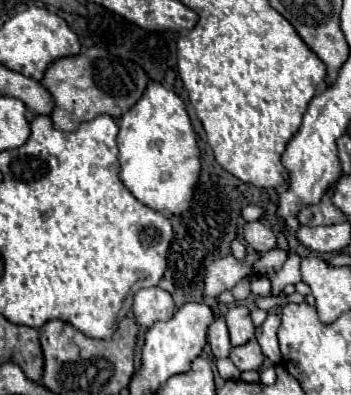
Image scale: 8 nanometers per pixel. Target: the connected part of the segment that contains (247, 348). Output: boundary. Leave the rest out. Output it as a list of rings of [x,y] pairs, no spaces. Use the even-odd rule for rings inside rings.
[[[251,339],[245,345],[233,347],[231,353],[229,353],[229,359],[235,363],[235,367],[239,371],[259,371],[265,357],[261,353],[261,347],[259,347],[257,339]]]

